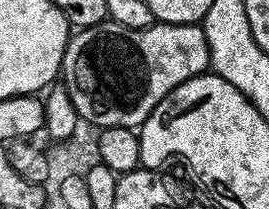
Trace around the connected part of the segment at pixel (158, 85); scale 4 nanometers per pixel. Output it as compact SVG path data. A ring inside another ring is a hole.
M102 22L74 31L65 47L60 75L78 117L102 128L140 129L145 119L183 82L210 71L209 47L201 24L163 24L155 22L143 30L131 30L112 22Z

